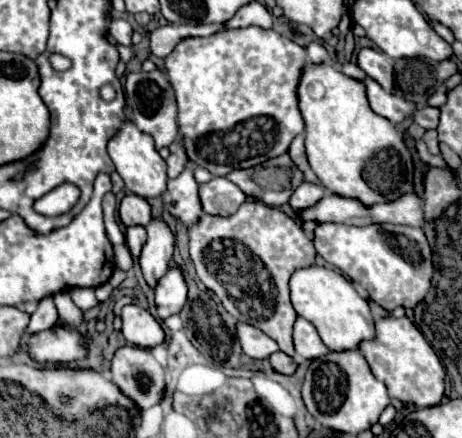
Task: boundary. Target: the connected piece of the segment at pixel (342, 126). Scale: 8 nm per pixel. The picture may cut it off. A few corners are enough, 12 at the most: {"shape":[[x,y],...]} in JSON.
{"shape":[[306,65],[308,163],[366,207],[414,191],[402,133],[360,81]]}

